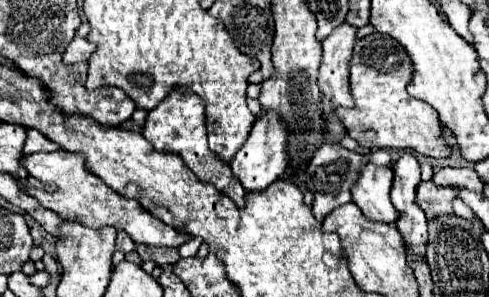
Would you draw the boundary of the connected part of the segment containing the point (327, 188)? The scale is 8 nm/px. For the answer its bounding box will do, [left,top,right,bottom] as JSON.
[306,142,390,220]

